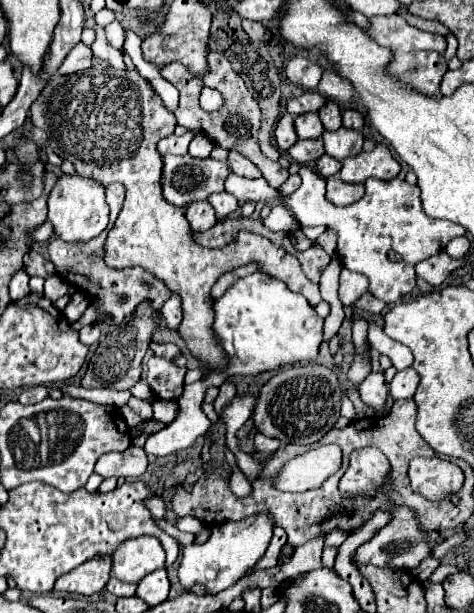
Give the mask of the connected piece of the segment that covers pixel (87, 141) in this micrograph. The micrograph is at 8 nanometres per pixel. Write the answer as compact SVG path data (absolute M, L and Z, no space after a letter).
M105 68L101 76L91 76L89 72L63 76L55 72L31 104L31 122L47 132L51 150L71 160L77 174L95 178L103 186L121 182L127 188L125 206L103 246L103 260L109 268L141 266L181 296L183 324L179 334L195 358L201 356L201 360L209 360L211 370L225 362L225 354L209 328L213 322L213 298L209 292L221 274L249 262L261 262L261 272L283 280L293 292L301 292L311 306L321 302L319 286L305 276L299 260L263 236L239 232L231 244L215 250L193 244L193 232L183 216L185 210L163 198L159 182L161 154L157 152L157 142L173 134L175 120L151 82L137 70L117 72Z

